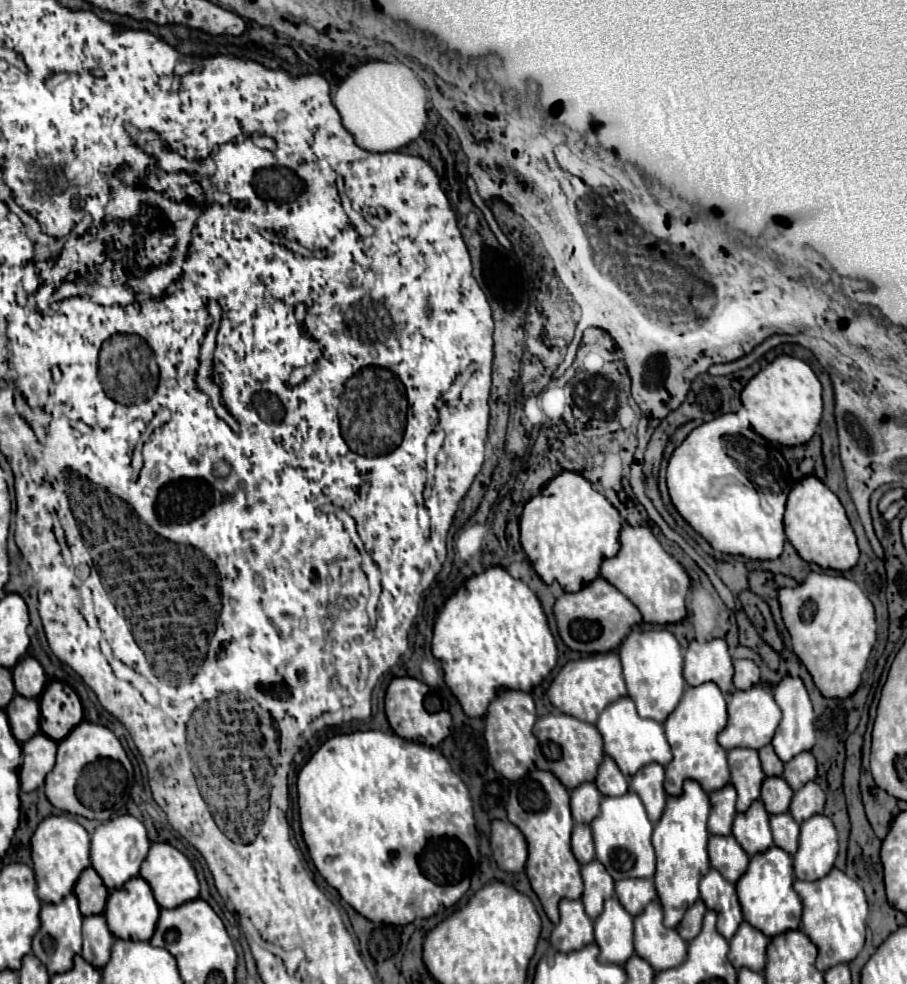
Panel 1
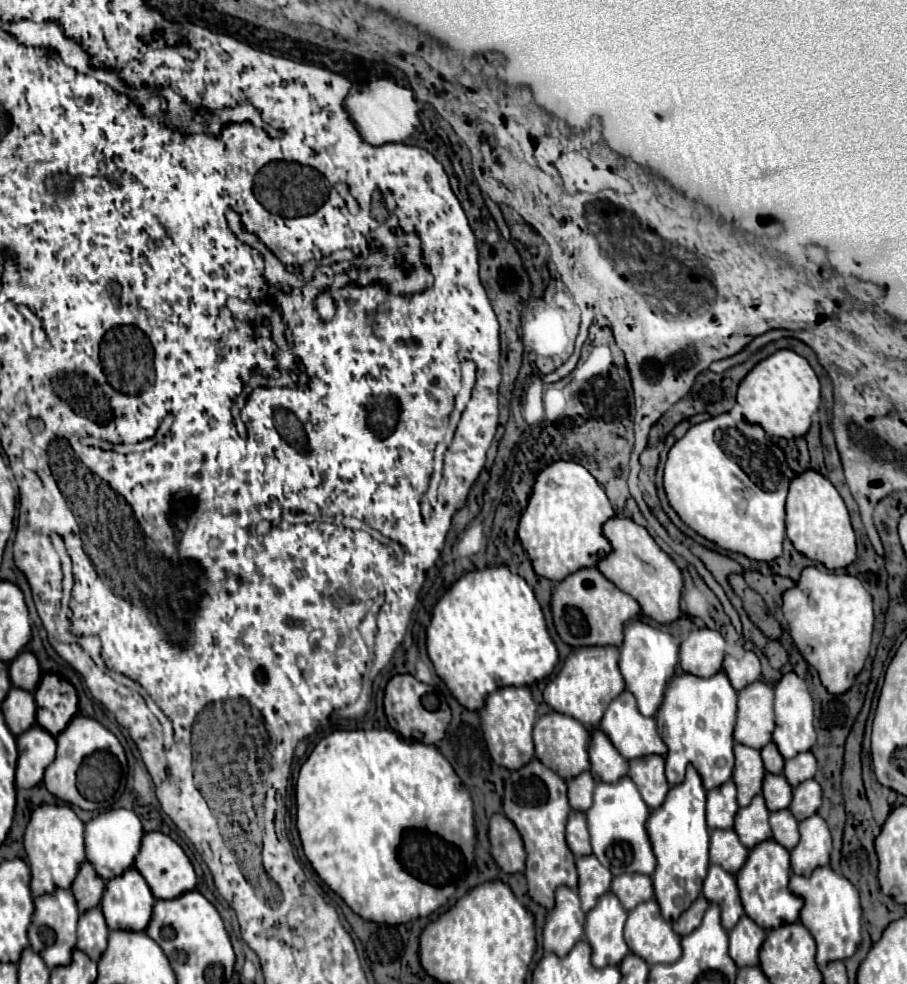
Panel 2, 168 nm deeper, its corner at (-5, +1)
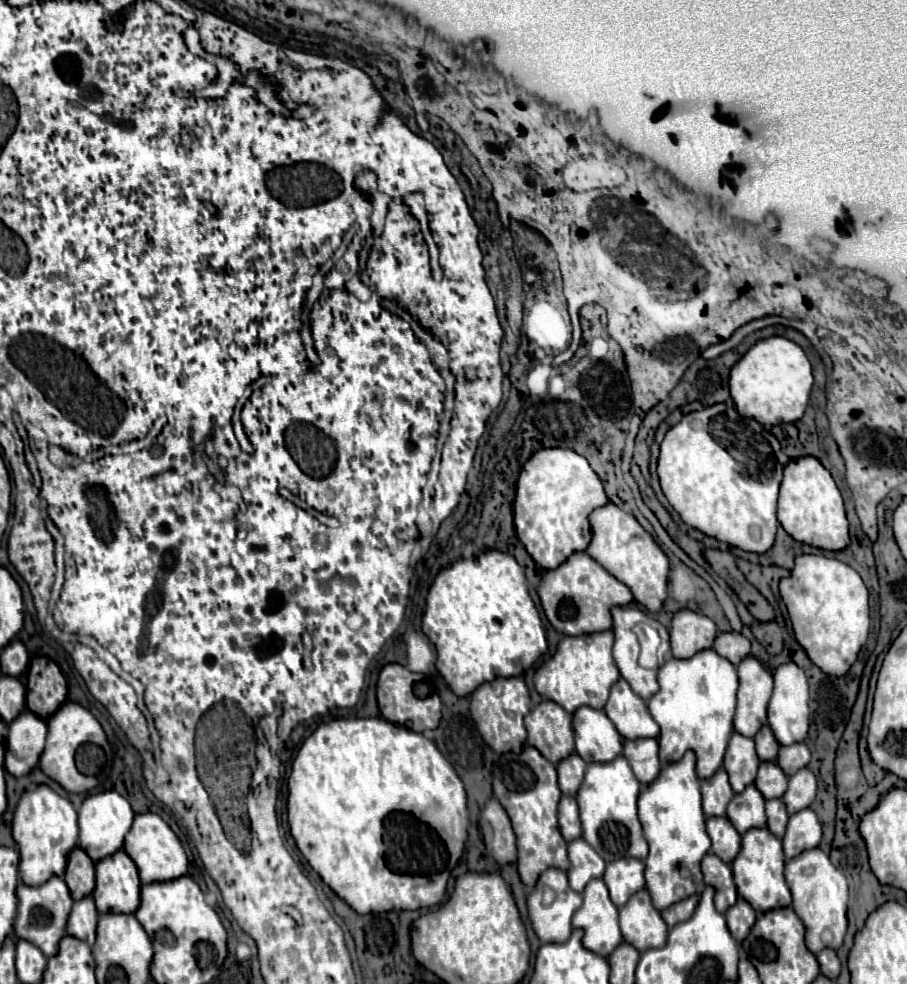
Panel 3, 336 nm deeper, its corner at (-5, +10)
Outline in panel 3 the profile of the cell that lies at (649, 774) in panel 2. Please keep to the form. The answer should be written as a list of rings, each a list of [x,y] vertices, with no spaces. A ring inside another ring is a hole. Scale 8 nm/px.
[[[635,738],[635,740],[623,740],[623,756],[631,760],[633,774],[637,780],[647,786],[651,784],[661,766],[659,766],[659,756],[657,756],[657,740],[655,738]]]

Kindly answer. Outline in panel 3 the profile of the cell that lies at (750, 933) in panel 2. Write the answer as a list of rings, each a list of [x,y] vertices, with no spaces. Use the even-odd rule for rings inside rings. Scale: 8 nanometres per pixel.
[[[739,898],[739,904],[735,904],[735,908],[729,908],[725,912],[725,918],[727,918],[727,926],[733,934],[733,938],[737,942],[743,942],[745,936],[749,934],[751,926],[755,924],[757,916],[755,916],[755,910],[743,898]]]

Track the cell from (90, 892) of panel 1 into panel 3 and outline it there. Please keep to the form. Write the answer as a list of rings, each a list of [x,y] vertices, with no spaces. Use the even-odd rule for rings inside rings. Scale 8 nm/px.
[[[73,848],[67,858],[67,872],[63,876],[73,900],[89,896],[95,888],[95,862],[81,850]]]

